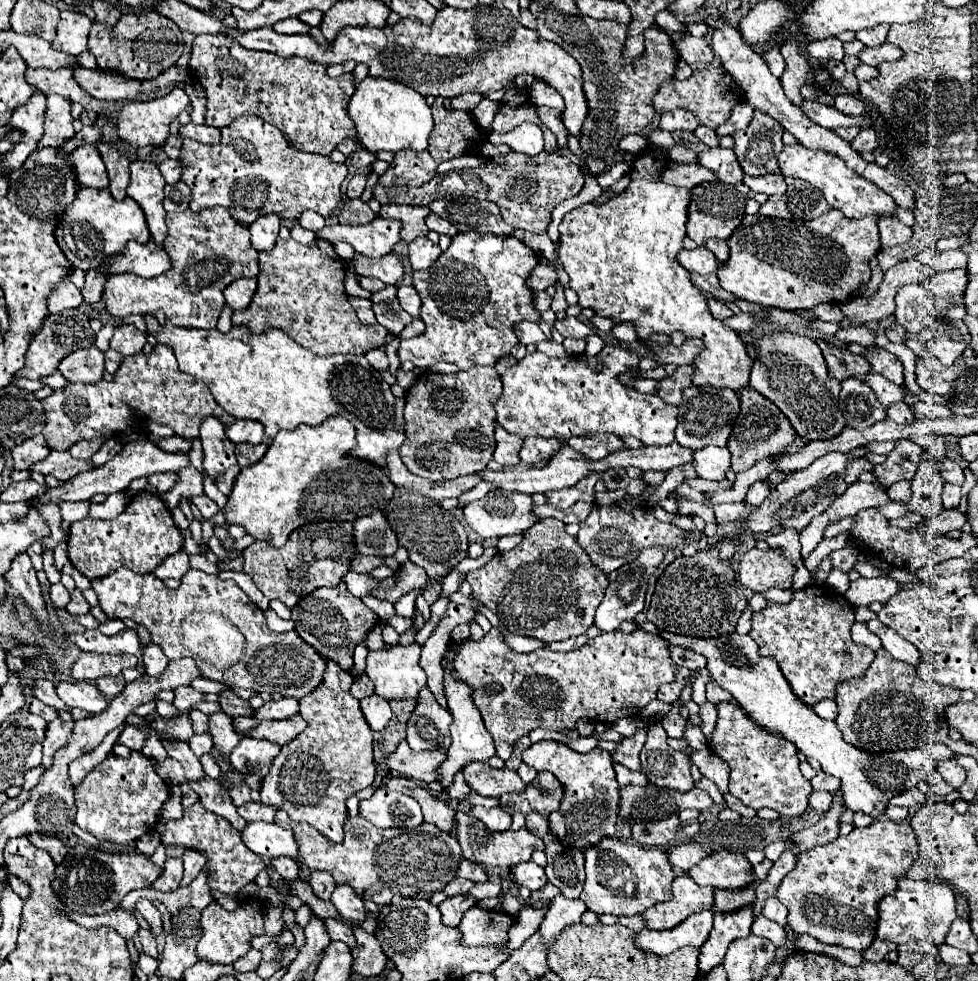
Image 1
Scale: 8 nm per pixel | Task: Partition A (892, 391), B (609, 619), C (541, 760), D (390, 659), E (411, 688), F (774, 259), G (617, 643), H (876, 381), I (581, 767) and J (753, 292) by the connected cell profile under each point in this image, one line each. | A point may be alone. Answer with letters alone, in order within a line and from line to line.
A H
B
C I
D E
F J
G

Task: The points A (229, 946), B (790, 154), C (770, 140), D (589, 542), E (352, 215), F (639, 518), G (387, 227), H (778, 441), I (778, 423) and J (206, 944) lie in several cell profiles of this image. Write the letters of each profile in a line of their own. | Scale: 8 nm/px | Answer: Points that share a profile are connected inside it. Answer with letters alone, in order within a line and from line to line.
A J
B
C
D F
E
G
H I

